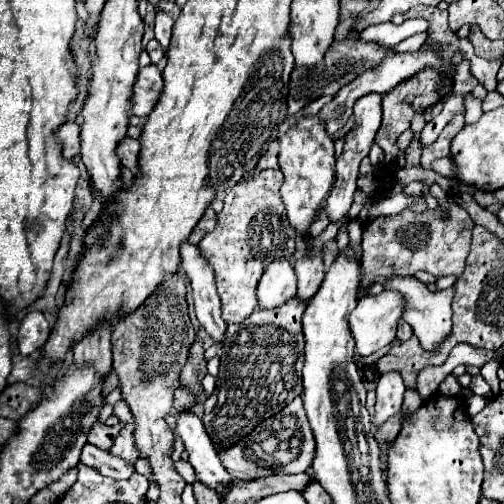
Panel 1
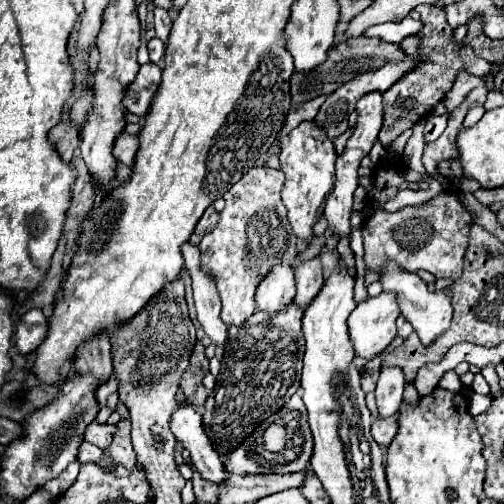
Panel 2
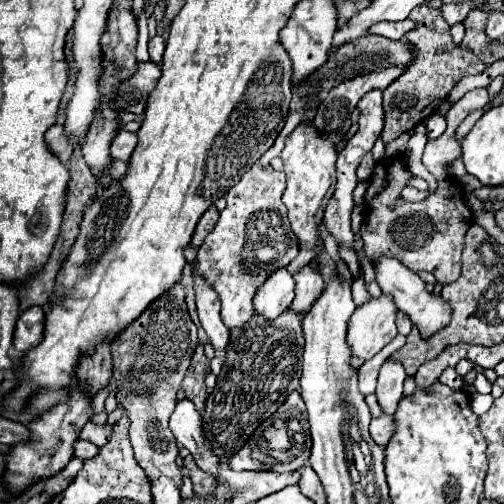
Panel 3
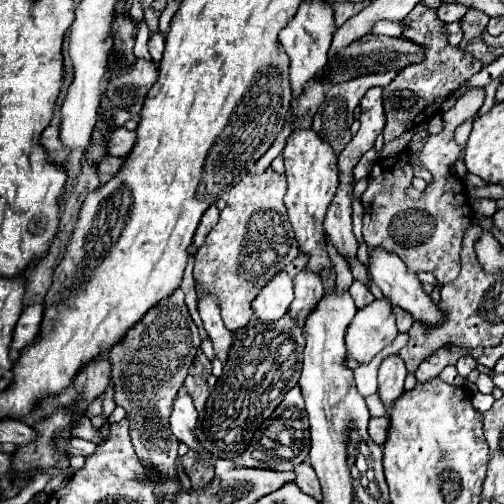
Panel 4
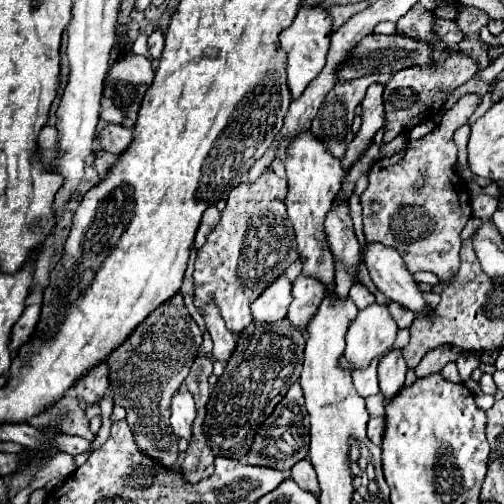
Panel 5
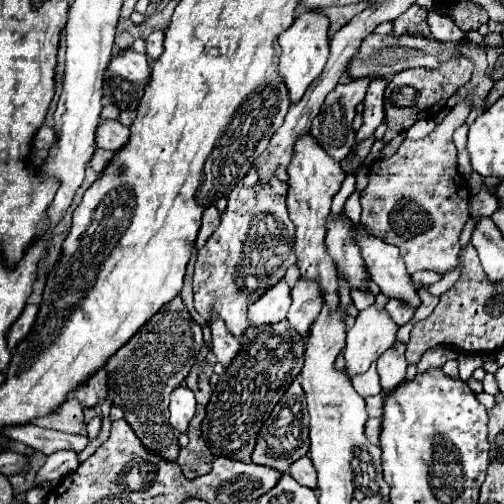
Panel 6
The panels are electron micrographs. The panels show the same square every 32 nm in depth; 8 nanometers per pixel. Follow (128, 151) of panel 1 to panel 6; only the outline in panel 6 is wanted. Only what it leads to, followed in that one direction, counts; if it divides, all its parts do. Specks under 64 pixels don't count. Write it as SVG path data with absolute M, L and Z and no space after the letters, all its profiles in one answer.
M102 120L102 124L96 130L96 146L110 152L122 150L128 144L128 140L130 140L130 128L114 120Z

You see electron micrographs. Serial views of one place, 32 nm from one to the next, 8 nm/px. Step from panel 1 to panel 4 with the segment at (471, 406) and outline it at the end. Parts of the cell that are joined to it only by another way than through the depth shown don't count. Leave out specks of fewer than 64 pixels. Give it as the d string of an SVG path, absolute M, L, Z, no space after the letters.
M478 392L478 394L472 396L472 406L474 406L474 410L480 412L480 414L486 412L492 404L494 404L494 396L492 396L492 394L480 394L480 392Z

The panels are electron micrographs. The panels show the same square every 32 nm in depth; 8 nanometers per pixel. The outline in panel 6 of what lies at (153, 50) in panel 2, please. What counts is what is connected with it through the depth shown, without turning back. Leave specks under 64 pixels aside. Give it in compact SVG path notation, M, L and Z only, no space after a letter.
M154 30L148 38L146 38L146 52L152 60L156 60L162 54L162 44L164 44L164 32L162 30Z

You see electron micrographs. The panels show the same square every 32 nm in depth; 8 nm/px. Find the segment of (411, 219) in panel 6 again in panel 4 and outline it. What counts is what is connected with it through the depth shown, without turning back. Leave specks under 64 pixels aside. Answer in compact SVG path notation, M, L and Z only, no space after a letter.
M484 88L470 90L458 98L458 102L444 112L444 130L436 136L428 136L424 150L420 152L420 164L434 176L434 182L428 184L420 200L406 196L414 172L406 152L380 158L370 174L370 184L362 194L364 206L364 226L362 236L368 246L368 252L374 248L384 248L394 252L404 260L410 272L432 272L440 284L450 284L458 278L460 272L460 248L464 232L472 220L472 208L468 204L464 184L452 176L450 166L460 158L460 146L454 142L454 130L484 104Z

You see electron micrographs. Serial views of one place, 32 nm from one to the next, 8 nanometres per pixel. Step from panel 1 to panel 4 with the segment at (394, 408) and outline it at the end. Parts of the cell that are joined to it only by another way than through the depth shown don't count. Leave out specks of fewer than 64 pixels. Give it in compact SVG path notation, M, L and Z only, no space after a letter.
M396 354L388 356L382 362L382 366L378 370L378 396L380 396L386 412L390 412L390 408L394 406L394 402L404 392L402 386L404 386L406 374L408 372L404 368L404 362Z

